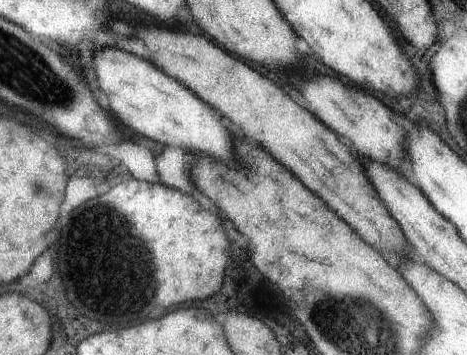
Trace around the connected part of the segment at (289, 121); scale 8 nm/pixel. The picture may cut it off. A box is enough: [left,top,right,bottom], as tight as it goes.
[126,22,412,263]

